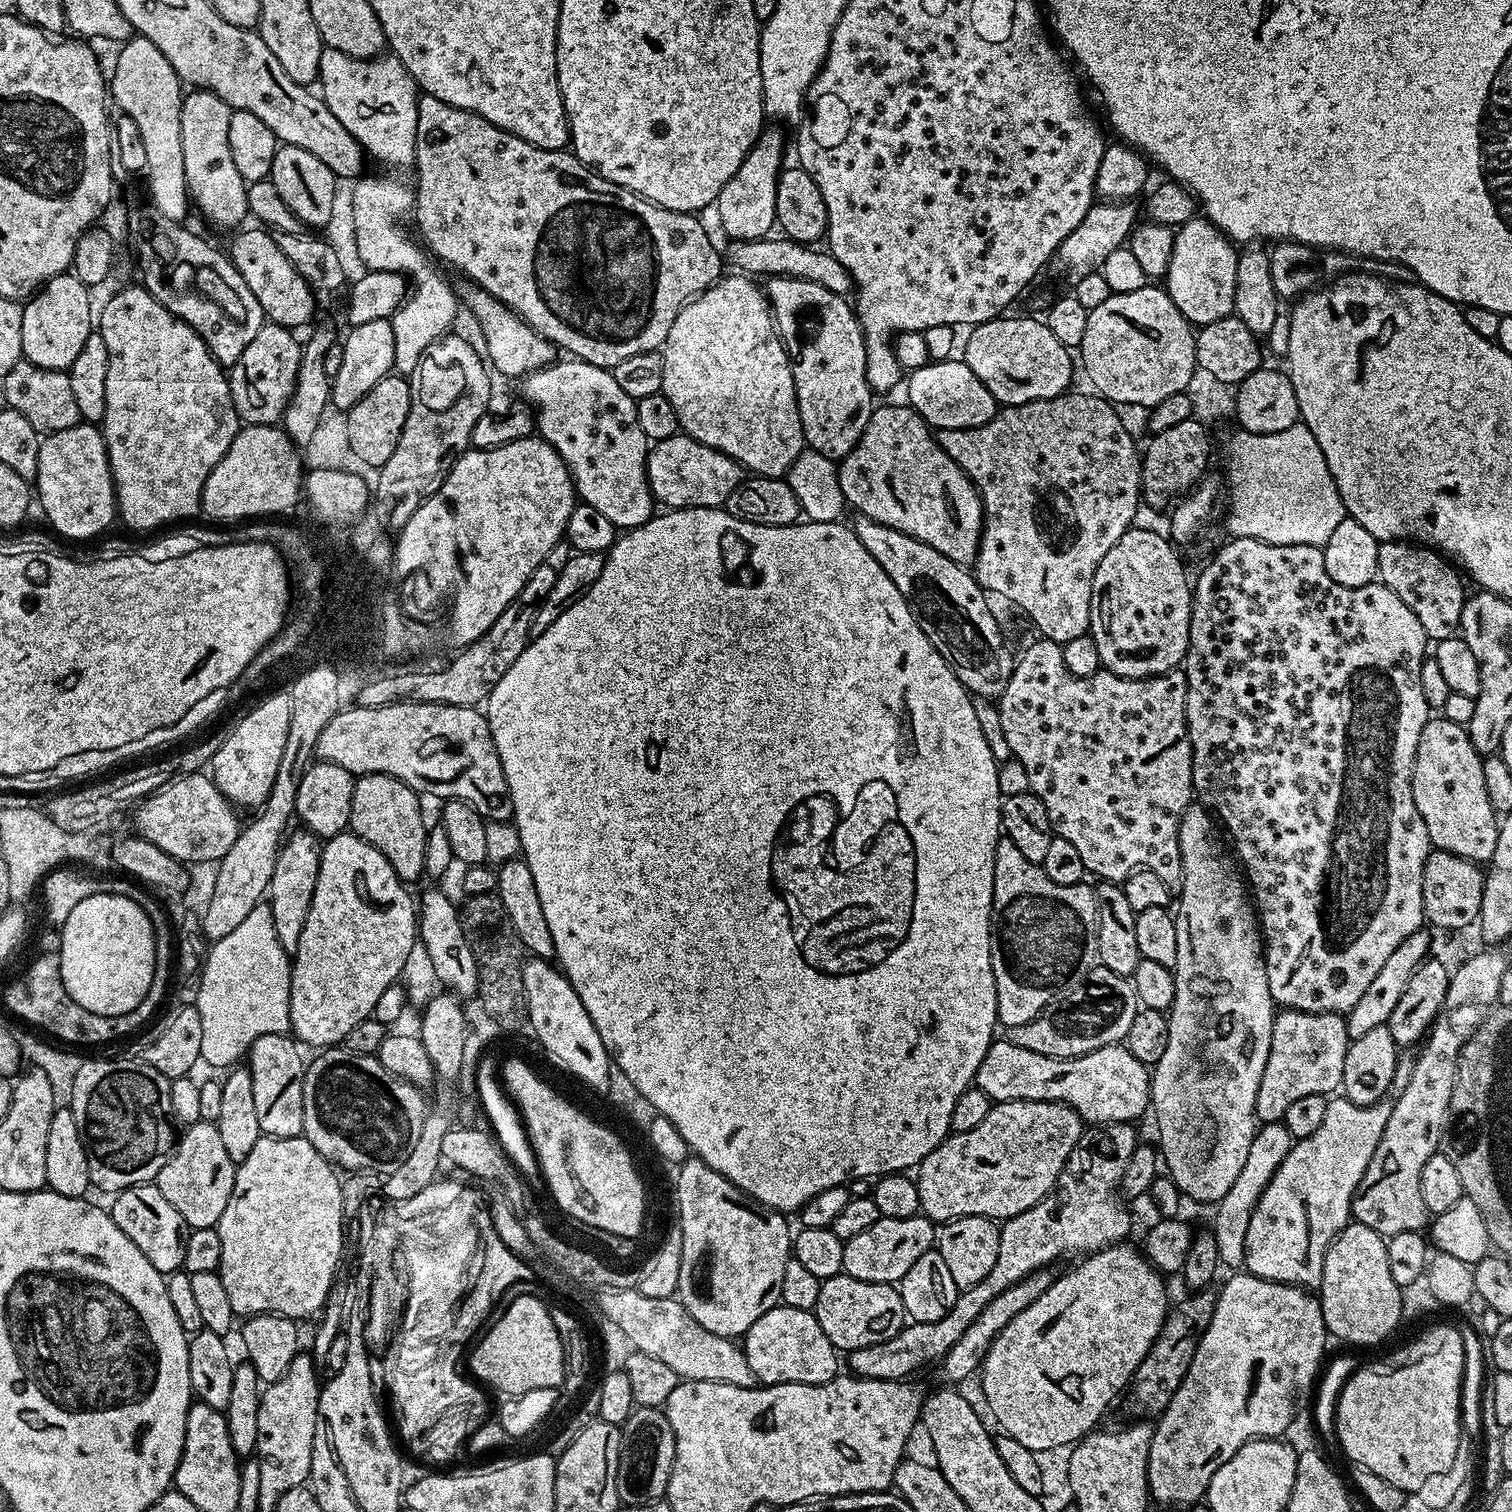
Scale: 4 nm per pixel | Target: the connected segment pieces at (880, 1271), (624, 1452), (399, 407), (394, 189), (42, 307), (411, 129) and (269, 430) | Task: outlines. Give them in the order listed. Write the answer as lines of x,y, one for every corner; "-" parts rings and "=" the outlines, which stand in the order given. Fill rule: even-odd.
923,1214
910,1218
886,1218
881,1216
874,1226
862,1230
862,1234
843,1241
842,1272
850,1278
858,1278
862,1282
878,1282
879,1284
899,1285
900,1279
922,1258
922,1254
933,1251
938,1240
938,1228
933,1221
=
633,1407
632,1413
626,1418
626,1422
619,1425
620,1449
618,1450
618,1498
621,1505
626,1504
653,1504
655,1500
665,1499
670,1474
674,1466
674,1454
676,1443
674,1442
674,1430
670,1430
670,1422
667,1415
658,1408
=
389,374
362,398
353,408
347,409
349,442
353,454
368,462
370,466
379,468
394,454
394,446
402,434
402,426
406,426
408,412
412,408
412,389
409,381
400,374
=
368,176
357,179
352,188
352,228
356,231
356,256
370,272
399,272
416,283
410,295
391,316
394,326
394,368
400,374
415,373
420,355
434,341
449,331
456,316
458,296
434,269
428,265
429,257
420,250
421,245
408,237
400,225
400,216
413,211
414,192
402,181
391,184
384,176
-
420,247
420,248
419,248
-
428,259
428,260
427,260
-
412,279
412,280
411,280
=
71,271
50,278
23,305
23,359
55,372
71,369
74,358
82,354
86,338
94,331
94,308
88,297
89,285
83,284
=
325,48
321,54
321,66
318,79
324,87
322,99
329,110
354,134
358,134
361,145
366,146
380,160
408,160
416,158
416,127
418,126
418,85
412,75
402,66
397,56
381,54
371,60
355,60
333,48
=
250,424
241,427
237,432
234,442
230,442
230,446
226,450
226,454
220,461
214,466
212,473
206,478
204,483
204,494
202,497
202,512
203,515
208,515
212,520
232,520
228,522
244,522
249,518
272,518
275,512
284,512
287,508
292,508
296,504
296,499
301,499
302,496
302,471
300,472
300,466
302,467
302,456
298,451
297,445
292,443
292,439
285,434
283,427
273,426
271,424

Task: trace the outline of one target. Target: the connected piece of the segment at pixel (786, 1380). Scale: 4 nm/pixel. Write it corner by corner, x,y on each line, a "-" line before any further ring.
777,1306
771,1308
742,1337
742,1347
750,1370
761,1385
825,1384
841,1371
836,1361
838,1349
826,1338
826,1330
818,1326
815,1311
794,1310

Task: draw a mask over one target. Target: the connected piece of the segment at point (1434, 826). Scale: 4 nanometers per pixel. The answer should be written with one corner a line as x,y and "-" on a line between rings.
1429,718
1422,726
1412,768
1414,806
1426,822
1426,834
1433,849
1458,854
1467,860
1487,862
1498,846
1500,820
1486,794
1482,774
1482,753
1470,742
1465,725
1443,718

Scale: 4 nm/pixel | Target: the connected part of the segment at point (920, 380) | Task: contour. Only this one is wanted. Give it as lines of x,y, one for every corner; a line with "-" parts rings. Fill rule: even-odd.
949,358
924,364
918,370
908,372
909,405
933,429
976,428
990,418
990,397
974,370
960,358

